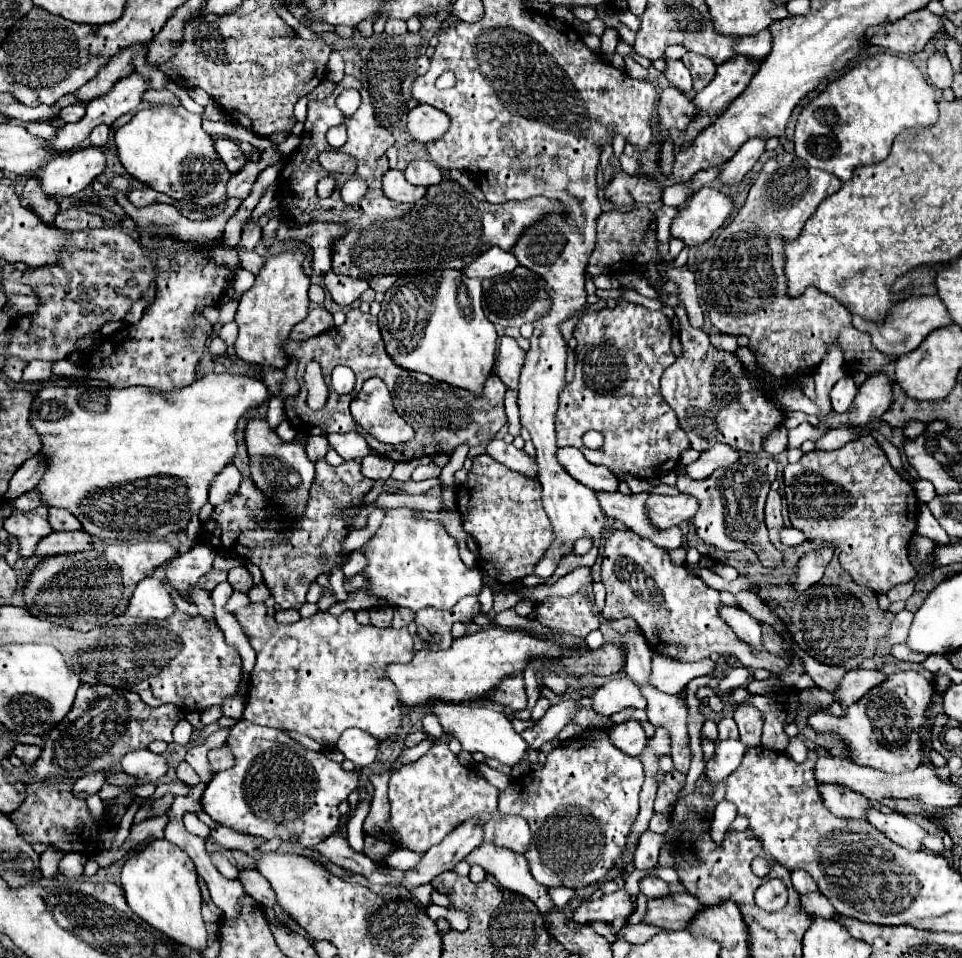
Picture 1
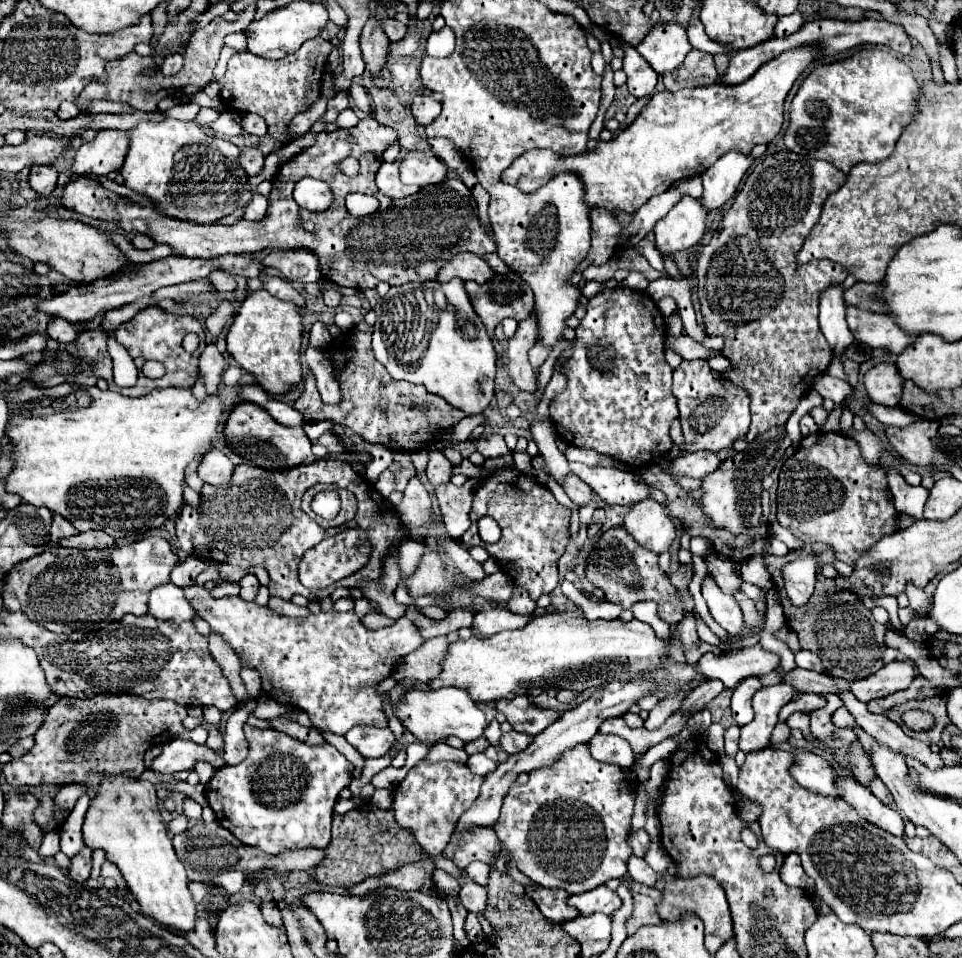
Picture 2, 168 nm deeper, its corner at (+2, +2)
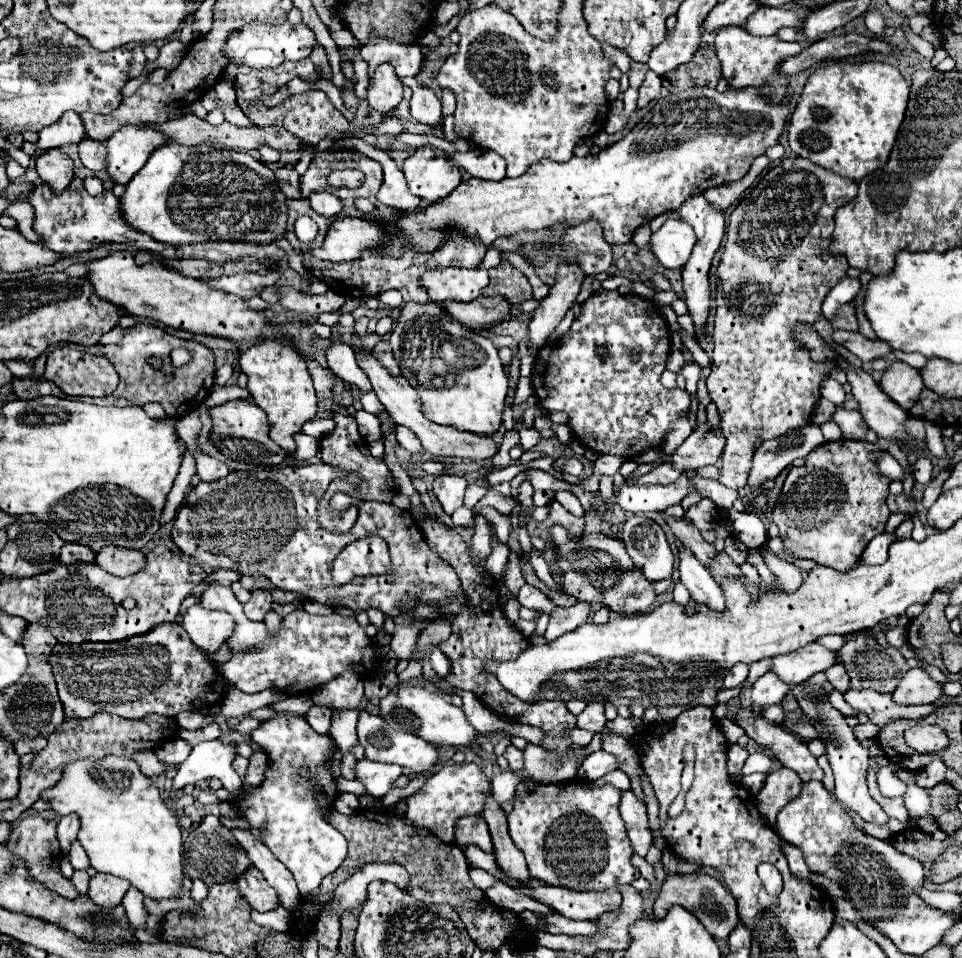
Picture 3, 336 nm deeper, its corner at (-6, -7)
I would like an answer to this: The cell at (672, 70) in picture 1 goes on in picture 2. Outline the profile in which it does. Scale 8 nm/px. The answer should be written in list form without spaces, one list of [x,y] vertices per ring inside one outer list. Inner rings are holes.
[[[677,23],[655,25],[655,29],[637,45],[637,51],[655,73],[673,73],[683,65],[685,55],[691,51],[687,29]]]

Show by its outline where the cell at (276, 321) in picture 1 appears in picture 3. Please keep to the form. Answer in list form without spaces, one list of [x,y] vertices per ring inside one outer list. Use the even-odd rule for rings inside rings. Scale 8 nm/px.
[[[261,342],[257,346],[251,346],[247,352],[243,352],[239,360],[241,372],[247,374],[247,390],[253,398],[253,402],[267,414],[269,426],[271,426],[271,440],[281,446],[287,454],[295,452],[295,440],[293,436],[301,432],[301,426],[315,418],[317,414],[317,396],[313,390],[313,380],[309,376],[307,364],[303,356],[283,342]]]

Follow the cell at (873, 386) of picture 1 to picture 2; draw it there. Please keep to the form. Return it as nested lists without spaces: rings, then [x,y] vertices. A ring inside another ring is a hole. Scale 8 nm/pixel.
[[[879,363],[869,369],[863,377],[865,391],[873,403],[879,405],[897,405],[901,399],[903,379],[893,363]]]

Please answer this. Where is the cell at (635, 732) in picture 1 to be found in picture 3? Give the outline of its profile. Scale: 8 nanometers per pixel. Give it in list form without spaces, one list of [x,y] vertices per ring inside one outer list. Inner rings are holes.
[[[599,750],[599,752],[593,752],[591,756],[587,756],[583,760],[583,764],[577,772],[577,778],[593,782],[593,780],[597,780],[597,778],[601,778],[613,770],[617,770],[617,758],[607,754],[605,750]]]

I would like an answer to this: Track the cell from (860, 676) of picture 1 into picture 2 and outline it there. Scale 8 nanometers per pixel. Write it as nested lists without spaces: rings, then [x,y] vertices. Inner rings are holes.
[[[893,661],[893,663],[883,665],[879,671],[875,671],[873,675],[865,679],[851,681],[851,693],[859,701],[869,703],[871,699],[879,699],[895,691],[907,689],[913,681],[913,675],[915,671],[909,661]]]

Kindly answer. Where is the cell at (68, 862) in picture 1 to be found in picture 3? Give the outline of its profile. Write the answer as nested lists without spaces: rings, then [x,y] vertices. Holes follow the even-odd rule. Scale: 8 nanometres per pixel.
[[[97,874],[89,882],[89,898],[101,908],[119,906],[127,890],[129,882],[123,878],[115,878],[111,874]]]

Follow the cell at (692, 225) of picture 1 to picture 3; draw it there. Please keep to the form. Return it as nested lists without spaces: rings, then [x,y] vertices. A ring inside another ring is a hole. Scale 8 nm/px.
[[[667,220],[657,232],[651,234],[651,250],[655,258],[669,270],[681,268],[695,246],[697,238],[691,224],[683,220]]]

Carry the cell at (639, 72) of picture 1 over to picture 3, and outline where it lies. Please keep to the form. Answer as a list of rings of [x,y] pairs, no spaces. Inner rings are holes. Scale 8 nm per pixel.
[[[647,72],[641,88],[639,88],[639,100],[637,100],[637,108],[647,106],[651,100],[655,100],[661,92],[661,78],[655,72]]]

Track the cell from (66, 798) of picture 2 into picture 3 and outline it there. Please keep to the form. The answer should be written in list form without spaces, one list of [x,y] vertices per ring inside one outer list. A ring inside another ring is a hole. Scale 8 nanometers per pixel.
[[[69,814],[69,816],[61,818],[61,822],[57,826],[57,838],[59,838],[63,854],[69,854],[69,848],[75,842],[77,832],[79,832],[79,818],[75,814]]]

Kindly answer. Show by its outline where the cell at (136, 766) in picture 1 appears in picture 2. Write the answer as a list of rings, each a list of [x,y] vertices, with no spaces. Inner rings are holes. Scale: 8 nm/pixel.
[[[175,739],[175,741],[163,745],[161,755],[157,755],[151,761],[151,771],[155,771],[157,775],[171,775],[177,771],[193,769],[195,761],[199,761],[199,759],[209,761],[215,769],[223,767],[223,761],[207,745],[197,745],[193,741]]]

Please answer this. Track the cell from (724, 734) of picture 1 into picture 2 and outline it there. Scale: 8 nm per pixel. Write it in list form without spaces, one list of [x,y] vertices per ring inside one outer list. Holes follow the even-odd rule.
[[[731,725],[727,731],[725,731],[725,753],[727,755],[735,755],[737,751],[737,741],[739,741],[739,727],[737,725]]]

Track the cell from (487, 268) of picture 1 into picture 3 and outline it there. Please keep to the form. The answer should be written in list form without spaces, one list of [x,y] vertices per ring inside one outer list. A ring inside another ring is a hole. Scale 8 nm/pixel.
[[[447,268],[447,270],[429,270],[421,276],[421,286],[427,290],[429,300],[441,304],[445,300],[471,302],[481,296],[481,290],[489,284],[485,270],[469,268]]]

